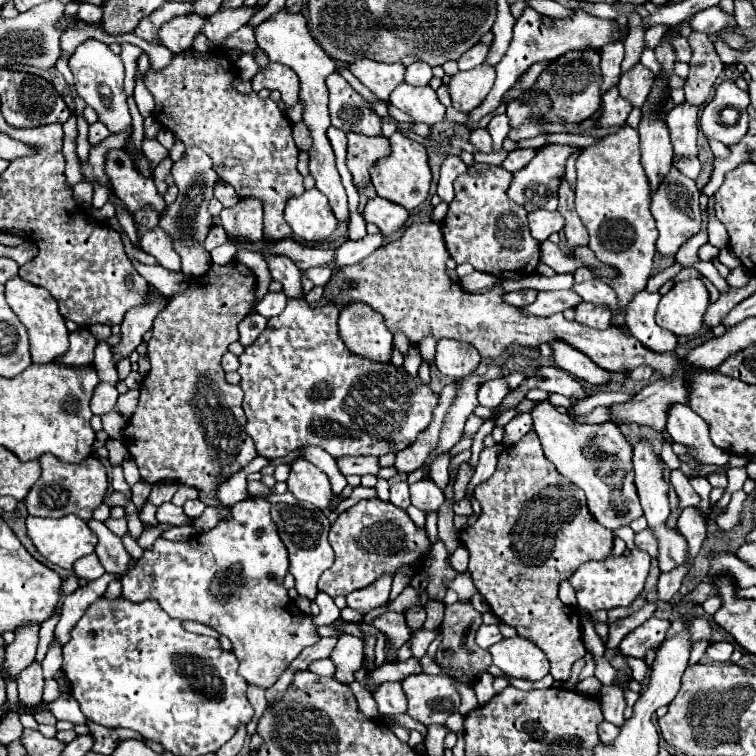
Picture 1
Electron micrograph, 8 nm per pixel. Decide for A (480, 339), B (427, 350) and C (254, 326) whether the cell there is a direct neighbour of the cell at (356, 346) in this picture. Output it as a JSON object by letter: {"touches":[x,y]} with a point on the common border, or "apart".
{"A":{"touches":[373,309]},"B":"apart","C":"apart"}

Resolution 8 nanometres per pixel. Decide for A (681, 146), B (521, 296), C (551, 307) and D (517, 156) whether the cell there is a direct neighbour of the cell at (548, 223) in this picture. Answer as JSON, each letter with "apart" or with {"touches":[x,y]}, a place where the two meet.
{"A":"apart","B":"apart","C":"apart","D":"apart"}

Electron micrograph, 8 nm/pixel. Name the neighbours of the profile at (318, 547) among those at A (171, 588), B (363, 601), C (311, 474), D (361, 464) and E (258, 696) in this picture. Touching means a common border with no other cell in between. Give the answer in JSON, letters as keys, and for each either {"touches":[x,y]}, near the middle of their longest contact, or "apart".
{"A":{"touches":[277,533]},"B":"apart","C":{"touches":[304,501]},"D":"apart","E":"apart"}

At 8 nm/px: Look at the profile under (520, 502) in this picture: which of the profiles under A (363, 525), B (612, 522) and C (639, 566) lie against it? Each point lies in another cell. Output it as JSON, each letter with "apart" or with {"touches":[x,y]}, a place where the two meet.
{"A":"apart","B":{"touches":[570,482]},"C":{"touches":[589,561]}}

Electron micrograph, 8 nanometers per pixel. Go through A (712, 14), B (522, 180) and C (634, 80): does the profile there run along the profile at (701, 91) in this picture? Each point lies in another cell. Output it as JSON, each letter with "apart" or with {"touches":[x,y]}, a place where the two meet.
{"A":{"touches":[702,31]},"B":"apart","C":"apart"}

